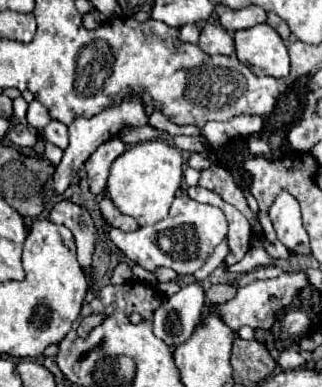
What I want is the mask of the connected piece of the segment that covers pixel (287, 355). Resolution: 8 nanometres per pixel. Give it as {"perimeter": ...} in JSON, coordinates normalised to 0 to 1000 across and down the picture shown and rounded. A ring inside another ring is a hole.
{"perimeter":[[[882,904],[870,915],[870,925],[863,925],[863,941],[882,956],[913,956],[913,951],[944,941],[944,925],[938,925],[938,915],[925,904]]]}

